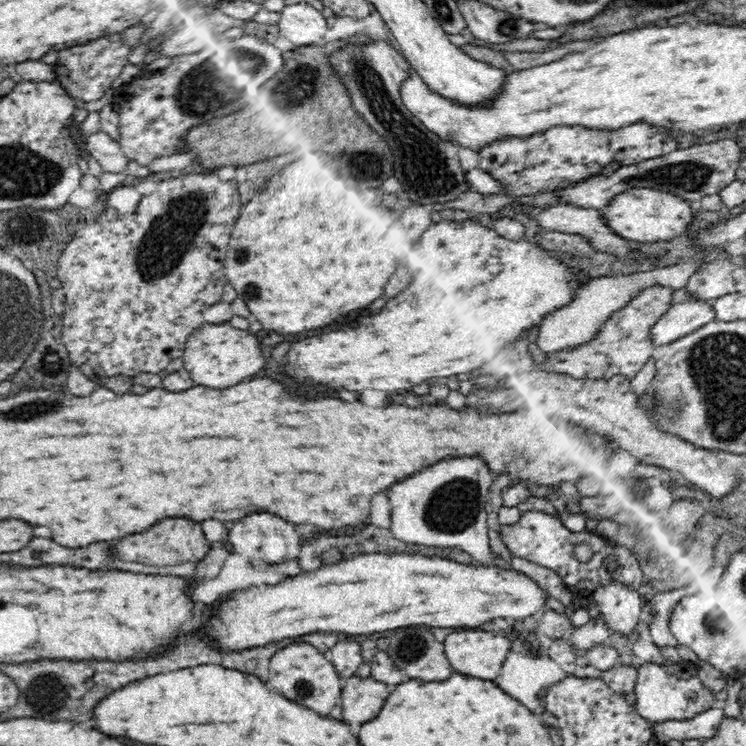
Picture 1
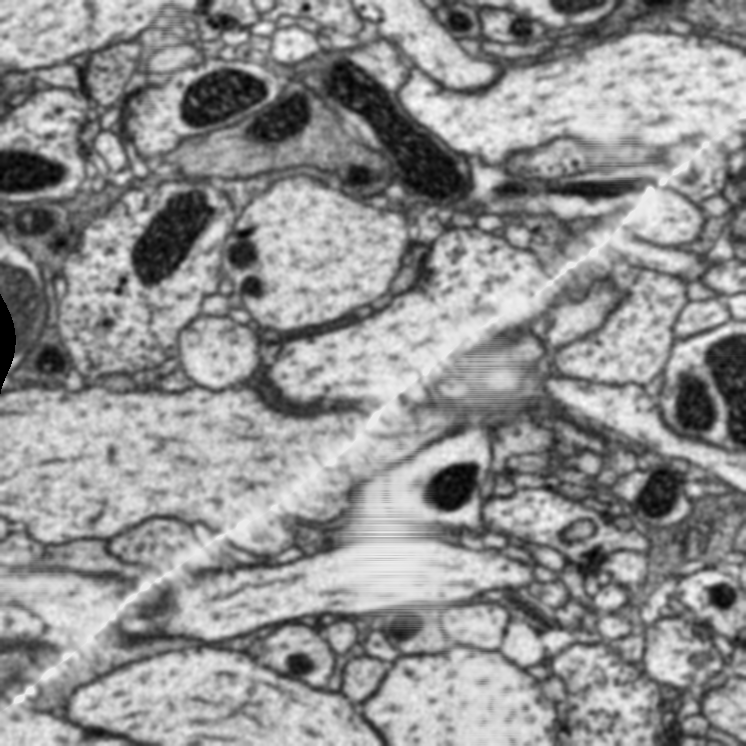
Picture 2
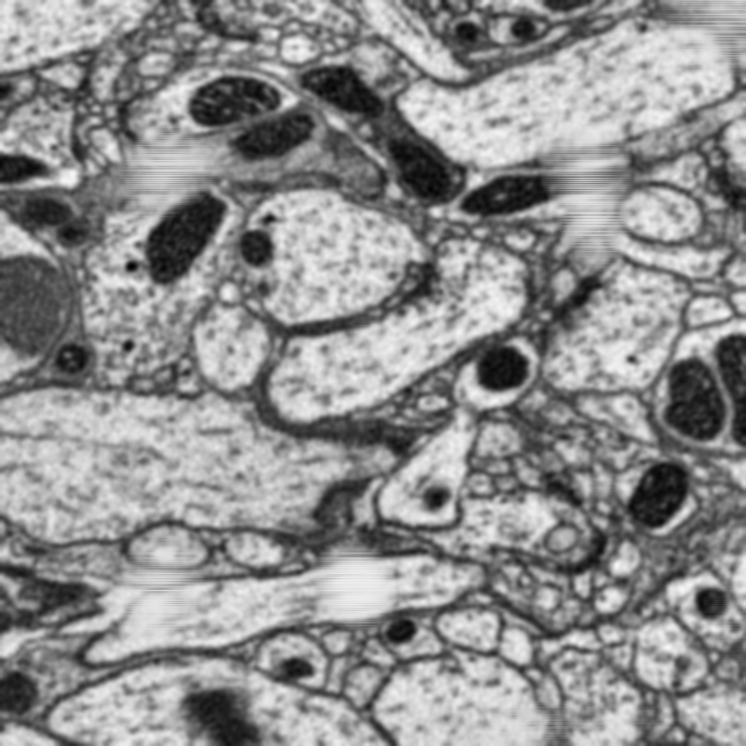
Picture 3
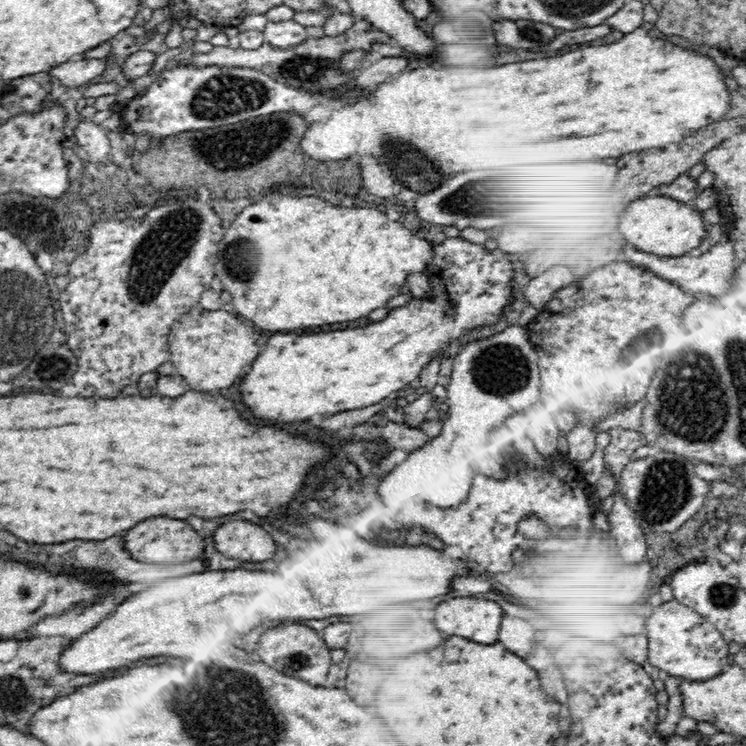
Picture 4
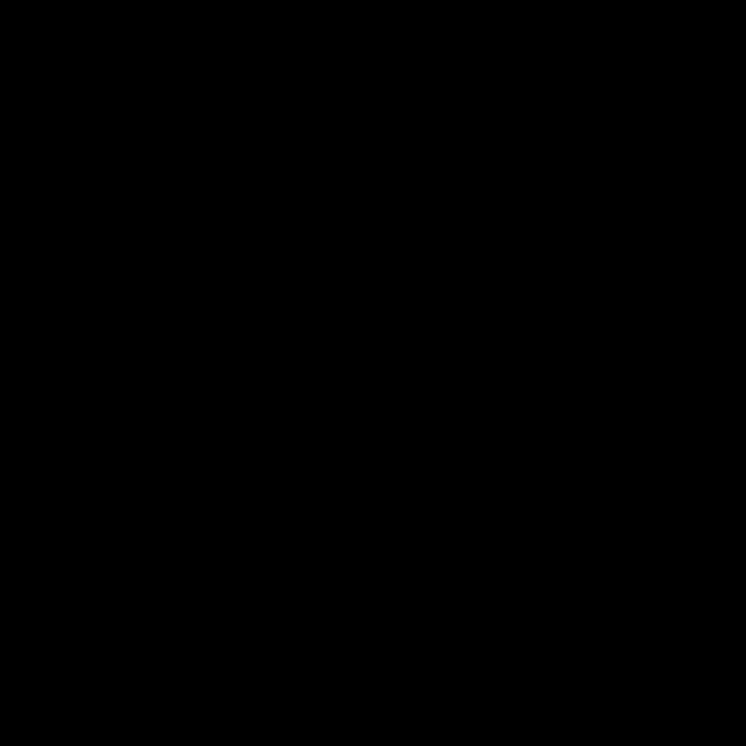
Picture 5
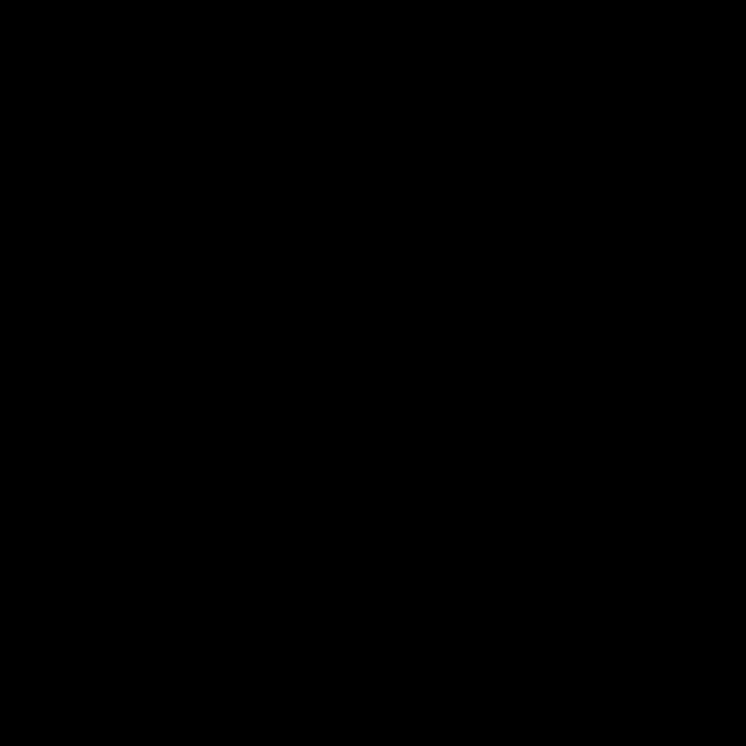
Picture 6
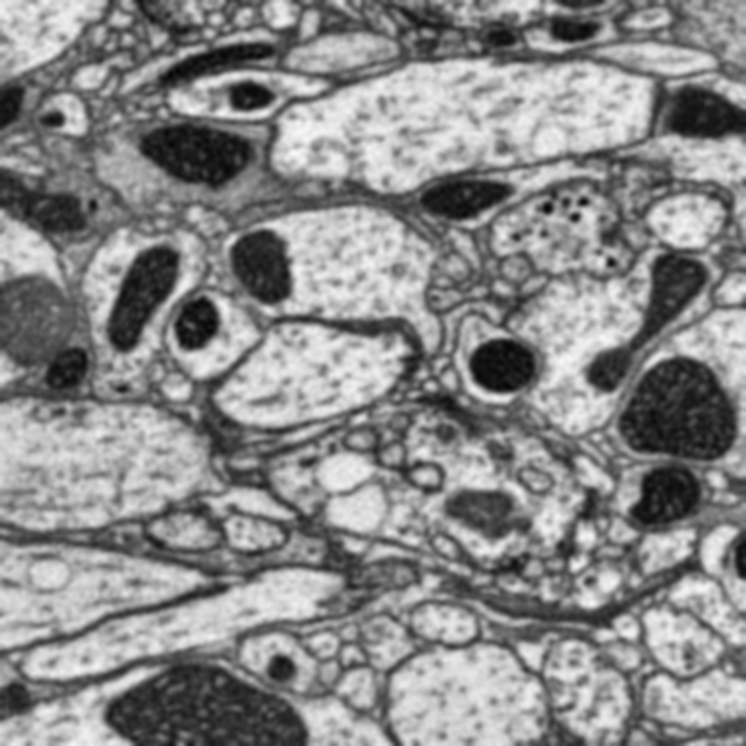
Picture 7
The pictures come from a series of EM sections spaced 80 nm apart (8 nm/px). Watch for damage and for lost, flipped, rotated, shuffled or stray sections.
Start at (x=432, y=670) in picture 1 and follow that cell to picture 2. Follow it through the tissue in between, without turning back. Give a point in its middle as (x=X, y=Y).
(x=413, y=629)

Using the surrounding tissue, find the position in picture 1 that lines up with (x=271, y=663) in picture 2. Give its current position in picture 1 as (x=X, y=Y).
(x=276, y=686)

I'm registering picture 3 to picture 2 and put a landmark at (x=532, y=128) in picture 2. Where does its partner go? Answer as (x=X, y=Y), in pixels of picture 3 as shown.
(x=529, y=127)

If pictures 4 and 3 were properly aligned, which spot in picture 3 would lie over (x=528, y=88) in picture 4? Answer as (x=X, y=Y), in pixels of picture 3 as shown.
(x=528, y=85)

